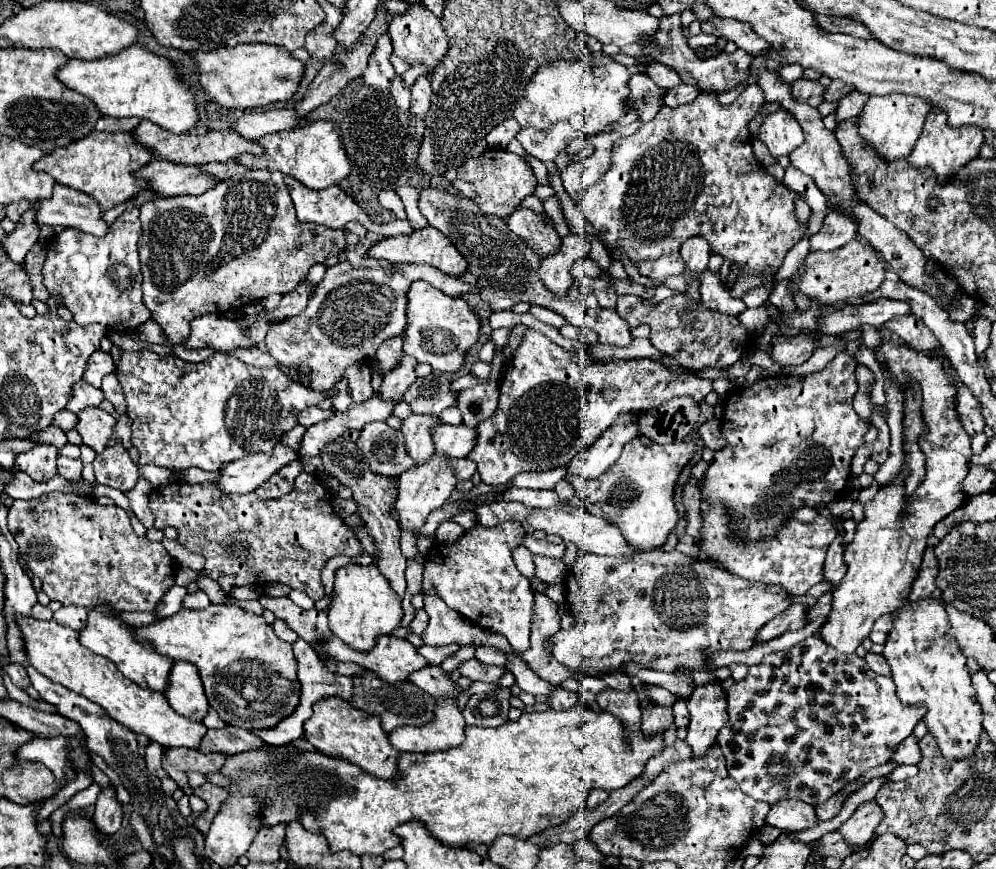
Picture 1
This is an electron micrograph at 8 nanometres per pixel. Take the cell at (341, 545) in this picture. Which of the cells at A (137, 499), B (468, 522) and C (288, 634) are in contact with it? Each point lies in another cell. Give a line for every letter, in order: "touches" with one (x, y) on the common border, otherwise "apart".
A: touches (149, 508)
B: apart
C: apart

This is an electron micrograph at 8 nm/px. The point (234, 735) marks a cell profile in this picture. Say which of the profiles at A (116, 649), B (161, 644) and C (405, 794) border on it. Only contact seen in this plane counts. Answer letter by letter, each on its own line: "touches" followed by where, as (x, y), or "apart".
A: apart
B: touches (241, 727)
C: touches (246, 752)

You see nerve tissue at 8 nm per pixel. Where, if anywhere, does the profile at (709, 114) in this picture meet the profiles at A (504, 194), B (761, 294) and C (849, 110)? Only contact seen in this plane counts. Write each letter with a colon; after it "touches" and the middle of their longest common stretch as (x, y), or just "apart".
A: apart
B: touches (754, 287)
C: apart

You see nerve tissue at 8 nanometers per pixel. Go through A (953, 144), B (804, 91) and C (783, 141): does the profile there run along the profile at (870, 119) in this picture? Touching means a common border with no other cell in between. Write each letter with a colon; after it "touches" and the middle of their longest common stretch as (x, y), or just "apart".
A: touches (920, 133)
B: apart
C: apart

